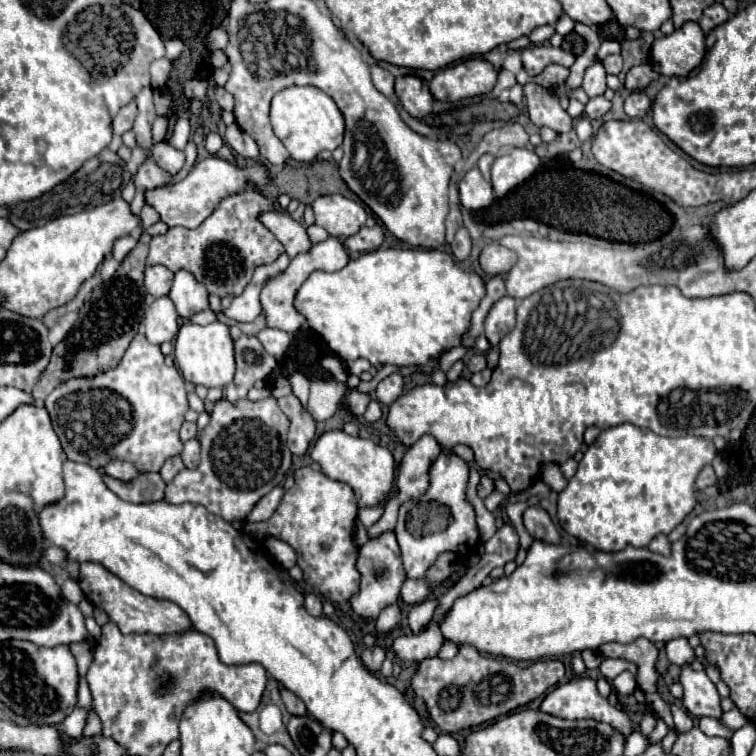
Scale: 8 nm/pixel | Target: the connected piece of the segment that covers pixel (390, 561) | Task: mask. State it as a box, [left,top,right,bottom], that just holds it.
[350,532,406,618]

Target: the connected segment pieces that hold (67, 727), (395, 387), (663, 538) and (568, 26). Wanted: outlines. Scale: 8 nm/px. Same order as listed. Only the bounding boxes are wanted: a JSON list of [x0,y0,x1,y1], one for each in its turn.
[[62,708,88,738],[376,374,404,404],[648,534,670,556],[554,14,574,34]]

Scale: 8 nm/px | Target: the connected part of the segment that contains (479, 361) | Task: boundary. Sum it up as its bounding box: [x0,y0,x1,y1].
[466,354,486,374]

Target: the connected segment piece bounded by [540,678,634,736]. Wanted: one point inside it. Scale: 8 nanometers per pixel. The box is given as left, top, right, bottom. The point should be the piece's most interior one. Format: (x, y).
(577, 699)

